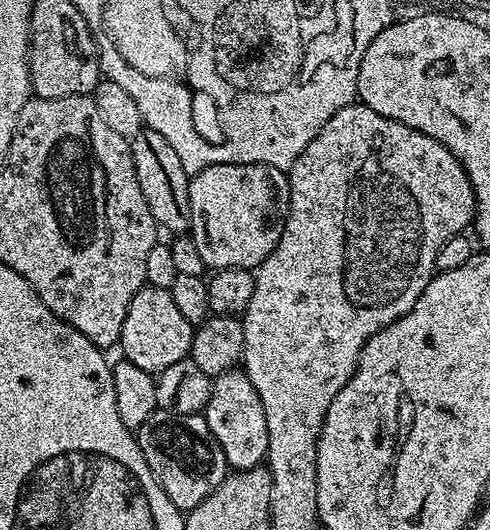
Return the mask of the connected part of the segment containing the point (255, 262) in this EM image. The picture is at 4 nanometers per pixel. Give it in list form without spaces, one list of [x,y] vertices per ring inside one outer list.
[[[255,162],[254,164],[214,164],[202,172],[191,175],[190,212],[192,225],[190,236],[202,255],[205,267],[215,272],[226,268],[242,268],[255,271],[274,252],[282,229],[282,211],[288,196],[288,176],[283,170],[276,170]]]

